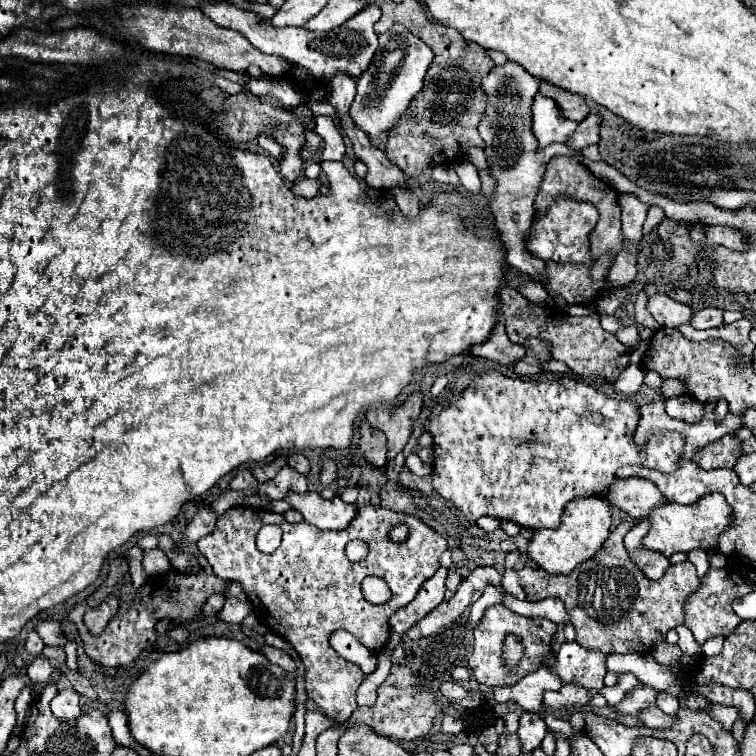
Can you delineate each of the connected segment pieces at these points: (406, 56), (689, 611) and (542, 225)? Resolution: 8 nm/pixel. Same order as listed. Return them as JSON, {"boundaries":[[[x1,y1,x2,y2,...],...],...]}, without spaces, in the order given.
{"boundaries":[[[392,26,388,32,380,34,378,40,380,46,374,60,358,80,358,90,366,90,366,94,358,94,350,106,352,122,368,136,388,134,400,122,400,116,406,114,412,98,422,90,424,74,434,58,434,52,404,26]],[[710,568,706,572,704,578,700,578,700,588,688,596,686,604,684,604,684,626,690,628,690,632,694,634,694,640,702,646,706,640,714,638,714,636,728,636,734,632,734,628,742,622,740,616,736,616,736,612,732,610,732,602,740,596,744,596,748,590,752,590,752,584,746,582,744,576,740,576,738,572,730,570,730,568]],[[556,200,542,218,532,222,530,228,530,240,528,250,542,258,542,260,554,260,554,262,584,262,590,264,590,242,588,234,592,232,594,224,598,220,596,208,586,202,574,202,574,200]]]}

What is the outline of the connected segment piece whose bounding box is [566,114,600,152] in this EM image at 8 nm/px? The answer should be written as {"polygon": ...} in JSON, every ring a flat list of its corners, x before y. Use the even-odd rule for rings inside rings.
{"polygon":[[588,114,588,116,578,124,578,128,574,130,574,134,568,138,566,146,570,146,572,150,580,152,580,150,586,148,586,146,598,144,598,124,600,124,600,118,598,118,596,114]]}

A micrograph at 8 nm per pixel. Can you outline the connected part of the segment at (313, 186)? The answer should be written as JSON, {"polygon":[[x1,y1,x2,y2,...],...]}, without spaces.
{"polygon":[[304,178,300,182,294,182,292,184,292,190,302,196,302,198,314,198,318,196,318,190,320,190,320,180,310,180,310,178]]}

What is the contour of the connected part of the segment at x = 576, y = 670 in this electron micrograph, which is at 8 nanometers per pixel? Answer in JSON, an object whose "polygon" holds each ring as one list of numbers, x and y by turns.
{"polygon":[[564,642,552,670,562,678,562,682,576,680,588,690,600,690,604,688,606,658,608,654,600,650,588,650,578,642]]}

